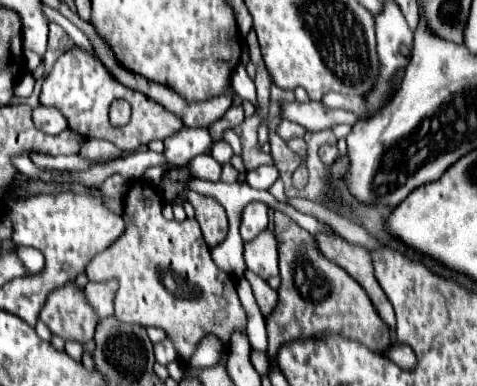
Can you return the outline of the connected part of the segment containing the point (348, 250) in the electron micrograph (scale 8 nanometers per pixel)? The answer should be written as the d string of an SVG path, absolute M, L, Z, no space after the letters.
M316 236L316 240L318 240L322 254L328 260L336 262L340 268L344 268L364 288L364 292L370 296L378 316L382 318L382 322L386 322L390 332L394 332L396 330L394 310L392 310L392 304L388 302L386 294L382 292L380 284L374 278L370 252L366 248L354 246L348 240L338 238L338 236Z

